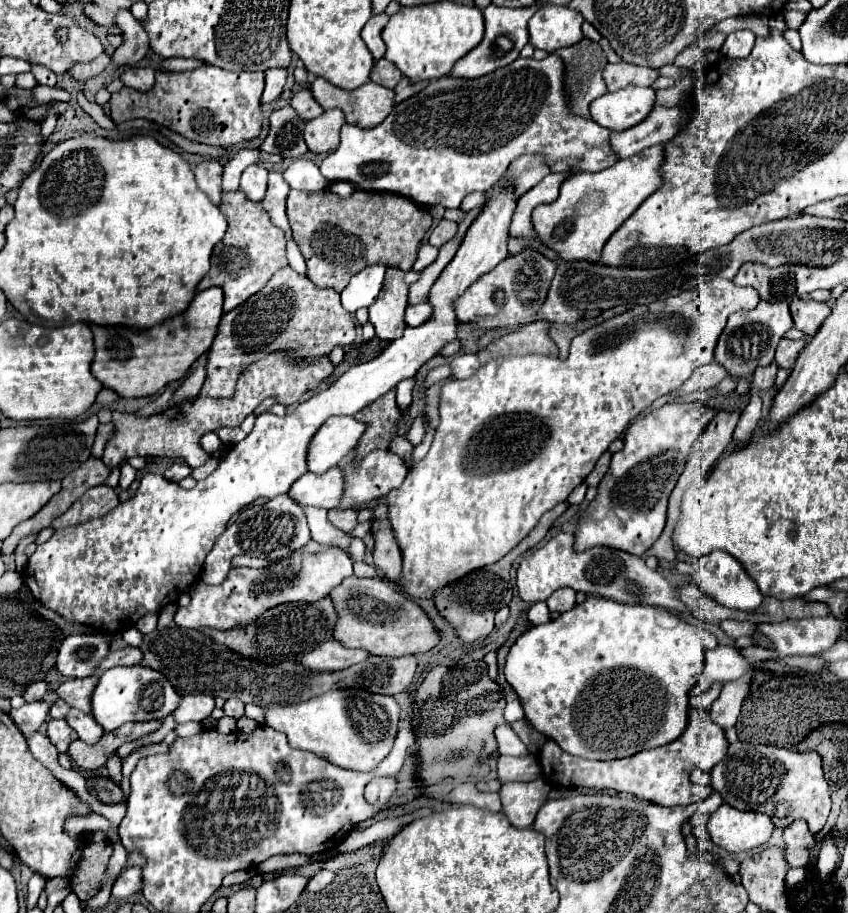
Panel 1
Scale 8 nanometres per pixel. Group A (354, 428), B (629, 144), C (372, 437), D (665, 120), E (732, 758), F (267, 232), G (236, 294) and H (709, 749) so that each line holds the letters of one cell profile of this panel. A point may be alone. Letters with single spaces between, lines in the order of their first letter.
A
B D
C
E
F G
H

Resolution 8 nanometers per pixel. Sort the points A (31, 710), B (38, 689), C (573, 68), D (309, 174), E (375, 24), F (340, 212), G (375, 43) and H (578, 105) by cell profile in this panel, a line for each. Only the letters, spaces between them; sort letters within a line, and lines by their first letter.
A
B
C H
D
E G
F

